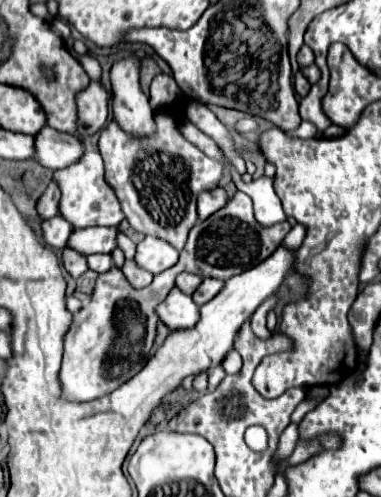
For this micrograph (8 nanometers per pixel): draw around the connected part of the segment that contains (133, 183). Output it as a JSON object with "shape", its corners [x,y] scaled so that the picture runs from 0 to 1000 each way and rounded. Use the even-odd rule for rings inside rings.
{"shape":[[[462,219],[451,223],[451,231],[430,235],[430,231],[409,231],[409,272],[388,276],[388,280],[346,280],[341,272],[331,272],[299,243],[268,264],[257,296],[278,332],[278,368],[304,384],[304,396],[320,412],[320,425],[336,441],[336,449],[378,473],[404,473],[415,481],[441,485],[451,497],[462,497],[467,505],[483,501],[483,489],[493,481],[493,465],[514,453],[520,445],[520,429],[514,429],[514,400],[525,384],[551,384],[562,376],[572,376],[572,364],[583,356],[583,332],[551,316],[541,316],[520,296],[509,296],[504,288],[493,288],[472,264],[467,264],[467,231]]]}

